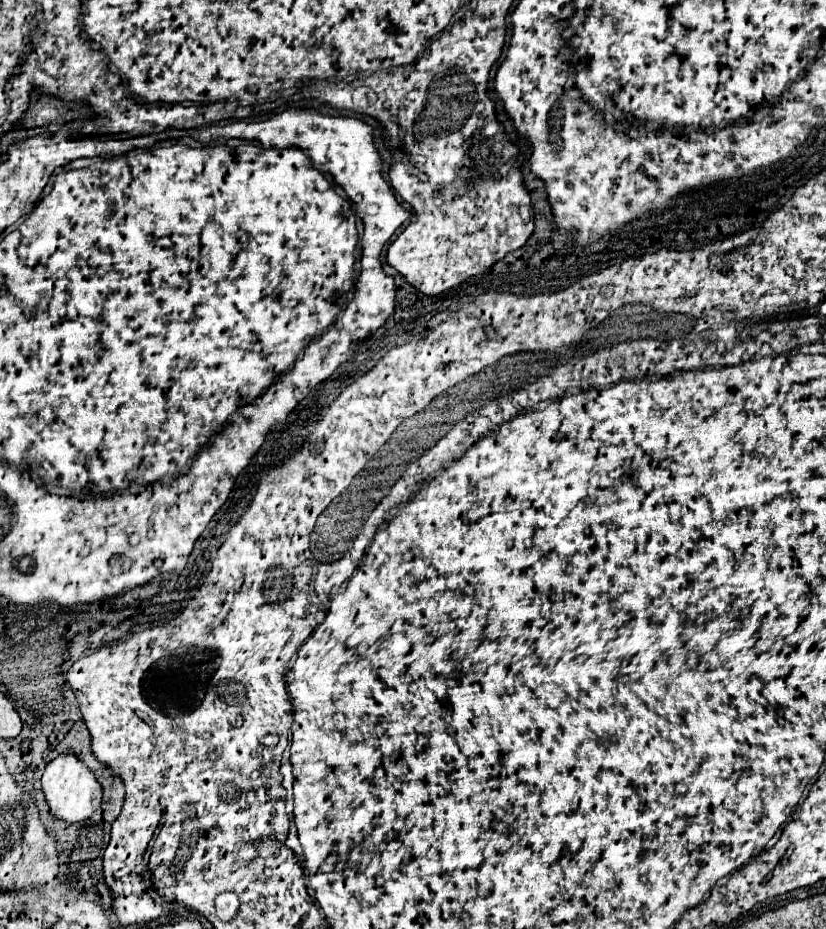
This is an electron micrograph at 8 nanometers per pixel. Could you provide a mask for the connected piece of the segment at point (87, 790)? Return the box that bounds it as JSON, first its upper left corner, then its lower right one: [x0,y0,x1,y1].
[41,754,101,824]

